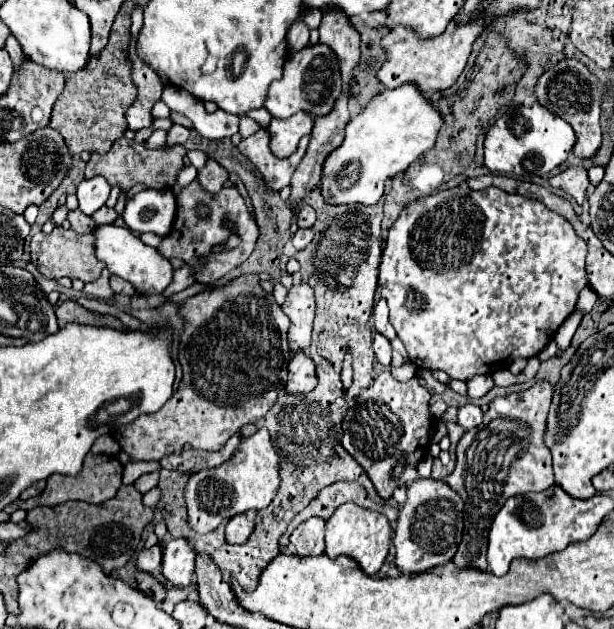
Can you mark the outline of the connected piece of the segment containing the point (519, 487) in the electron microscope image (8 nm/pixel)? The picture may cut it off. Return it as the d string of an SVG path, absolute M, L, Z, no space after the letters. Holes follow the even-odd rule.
M536 382L526 392L514 392L494 398L484 422L474 430L464 432L456 446L456 468L446 476L446 482L464 500L464 536L452 558L454 566L474 568L486 572L486 546L488 532L494 516L502 508L502 500L526 492L542 492L554 486L550 450L544 446L546 416L552 400L552 386ZM528 424L528 426L522 426Z

